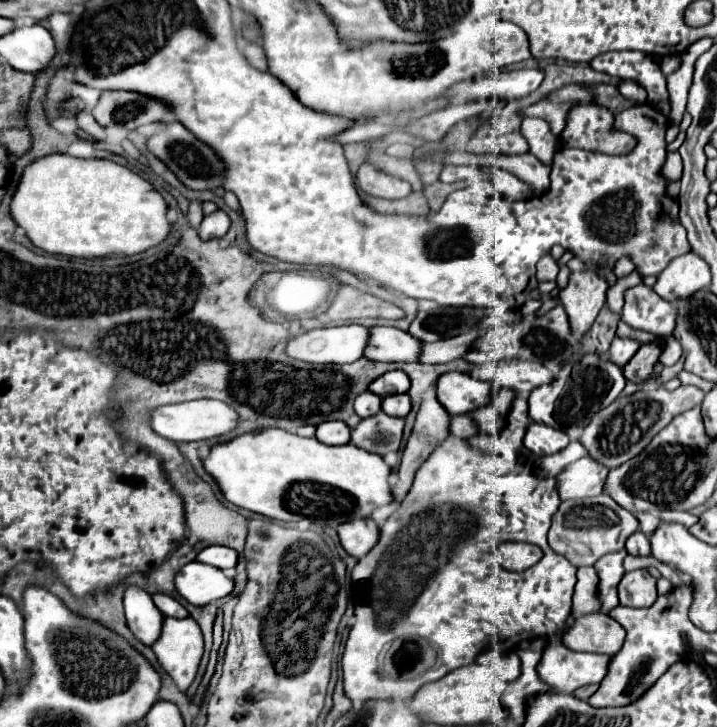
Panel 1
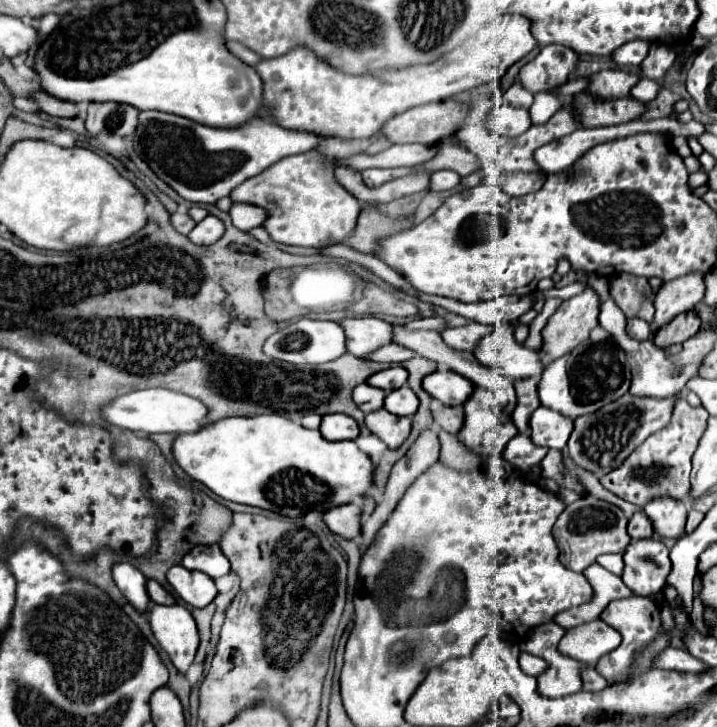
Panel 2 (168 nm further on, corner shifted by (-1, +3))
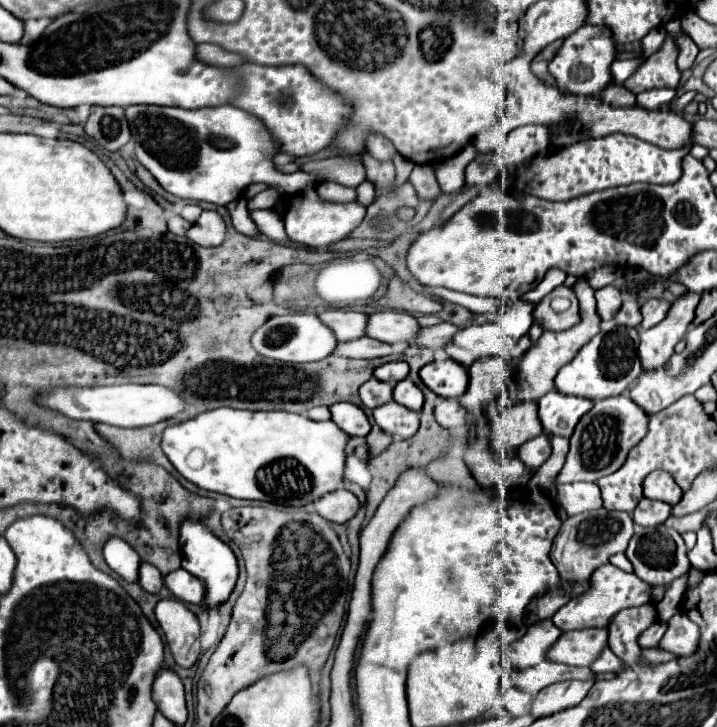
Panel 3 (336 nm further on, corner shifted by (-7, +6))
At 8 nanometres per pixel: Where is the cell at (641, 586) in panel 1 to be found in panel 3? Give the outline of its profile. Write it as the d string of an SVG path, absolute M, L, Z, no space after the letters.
M664 524L656 528L636 526L636 534L626 548L626 558L632 562L634 574L650 586L668 586L672 580L684 576L690 568L682 536L674 528L668 528Z

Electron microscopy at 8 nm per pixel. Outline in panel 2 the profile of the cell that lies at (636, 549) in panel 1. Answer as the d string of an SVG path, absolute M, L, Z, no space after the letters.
M636 511L628 523L628 533L632 539L644 539L644 537L652 537L654 527L650 523L650 519L646 519L644 511Z

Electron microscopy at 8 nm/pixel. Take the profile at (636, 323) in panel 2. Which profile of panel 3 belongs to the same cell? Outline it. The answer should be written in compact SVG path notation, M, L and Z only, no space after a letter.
M664 298L664 300L648 300L644 306L642 306L642 328L648 330L652 326L656 326L668 312L672 300Z

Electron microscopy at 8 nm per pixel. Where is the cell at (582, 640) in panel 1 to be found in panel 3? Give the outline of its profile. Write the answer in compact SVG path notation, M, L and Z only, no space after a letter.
M582 628L564 632L546 658L568 666L592 666L608 646L608 628Z

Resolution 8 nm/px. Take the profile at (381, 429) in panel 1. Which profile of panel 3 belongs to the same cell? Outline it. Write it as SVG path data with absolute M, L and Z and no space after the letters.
M390 400L380 408L374 408L374 420L386 434L390 434L396 440L412 438L420 426L420 416L396 404L394 400Z

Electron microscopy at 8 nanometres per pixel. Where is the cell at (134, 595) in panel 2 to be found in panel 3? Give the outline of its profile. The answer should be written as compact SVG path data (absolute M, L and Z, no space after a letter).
M110 538L104 544L104 558L106 564L126 582L138 582L140 556L128 542L124 542L122 538Z

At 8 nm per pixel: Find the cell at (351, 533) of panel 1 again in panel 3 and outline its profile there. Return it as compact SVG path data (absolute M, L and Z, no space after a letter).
M340 488L340 490L316 500L314 508L328 522L348 524L356 516L356 512L360 508L360 502L358 502L358 498L352 492Z

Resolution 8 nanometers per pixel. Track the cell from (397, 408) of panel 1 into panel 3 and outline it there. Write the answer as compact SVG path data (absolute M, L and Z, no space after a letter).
M406 378L394 386L394 400L398 404L406 406L408 410L416 410L416 412L422 410L422 404L424 404L424 396L422 396L420 388L416 388L410 378Z

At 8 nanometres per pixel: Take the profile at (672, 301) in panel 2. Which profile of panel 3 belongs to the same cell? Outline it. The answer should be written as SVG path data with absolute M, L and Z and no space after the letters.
M686 292L676 298L666 314L666 318L650 330L642 330L640 338L640 360L642 368L658 368L672 356L674 346L682 340L686 328L694 318L694 310L700 302L700 294Z

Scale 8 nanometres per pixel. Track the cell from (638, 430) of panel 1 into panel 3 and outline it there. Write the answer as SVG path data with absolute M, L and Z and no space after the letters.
M614 396L594 402L594 408L586 412L574 428L570 438L570 452L564 468L556 476L556 484L568 482L598 482L602 476L614 474L624 462L628 452L648 434L648 414L636 406L628 396Z

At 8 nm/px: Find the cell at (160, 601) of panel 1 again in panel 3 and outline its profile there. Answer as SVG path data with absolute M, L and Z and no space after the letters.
M142 562L142 566L140 566L140 586L150 594L160 594L160 590L164 588L164 580L162 580L160 570L152 564Z

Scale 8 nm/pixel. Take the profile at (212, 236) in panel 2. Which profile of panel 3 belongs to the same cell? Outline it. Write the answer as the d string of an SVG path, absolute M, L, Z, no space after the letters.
M206 210L198 218L198 222L186 232L186 238L190 238L194 244L200 246L220 246L226 236L226 224L218 212Z

